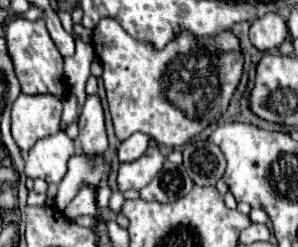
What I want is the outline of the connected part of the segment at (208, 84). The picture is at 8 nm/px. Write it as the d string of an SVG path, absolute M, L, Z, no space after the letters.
M100 20L92 30L92 48L104 68L102 80L116 138L126 140L134 132L144 132L154 142L172 148L188 144L196 134L222 118L240 84L244 68L240 40L230 30L220 32L218 38L198 38L192 32L184 30L176 34L174 40L168 42L162 50L158 50L152 46L152 42L132 38L118 22Z

